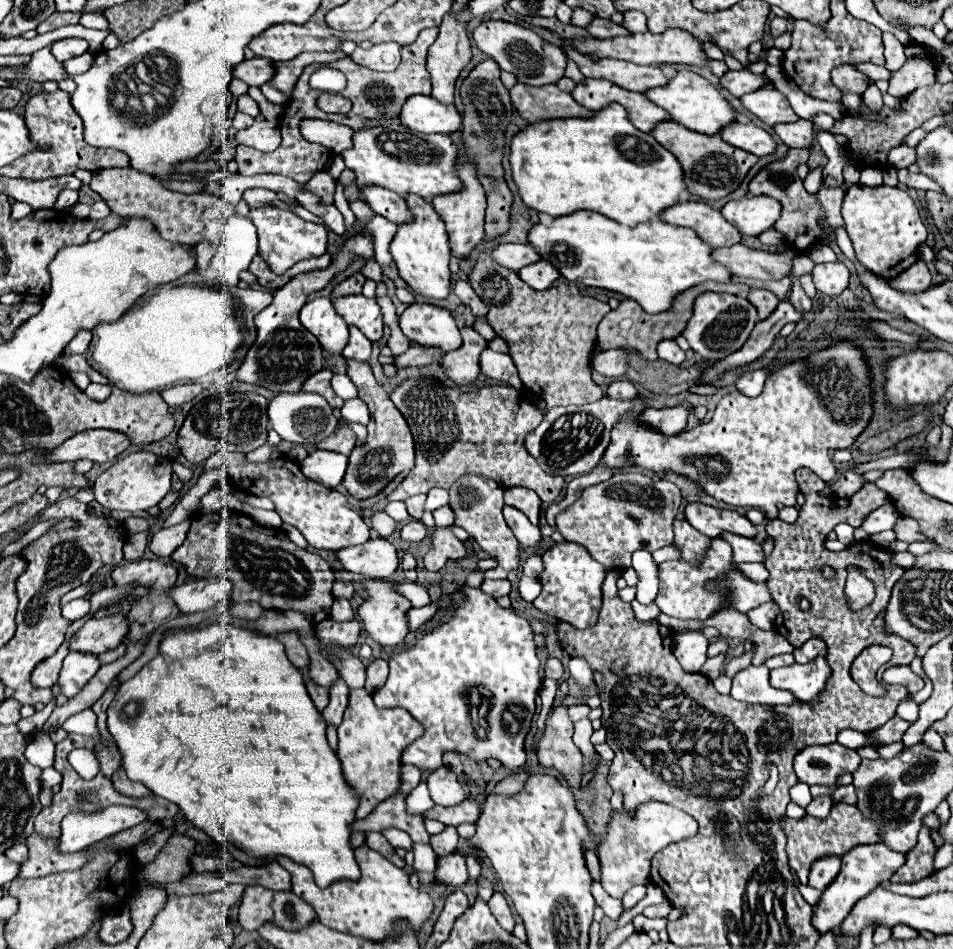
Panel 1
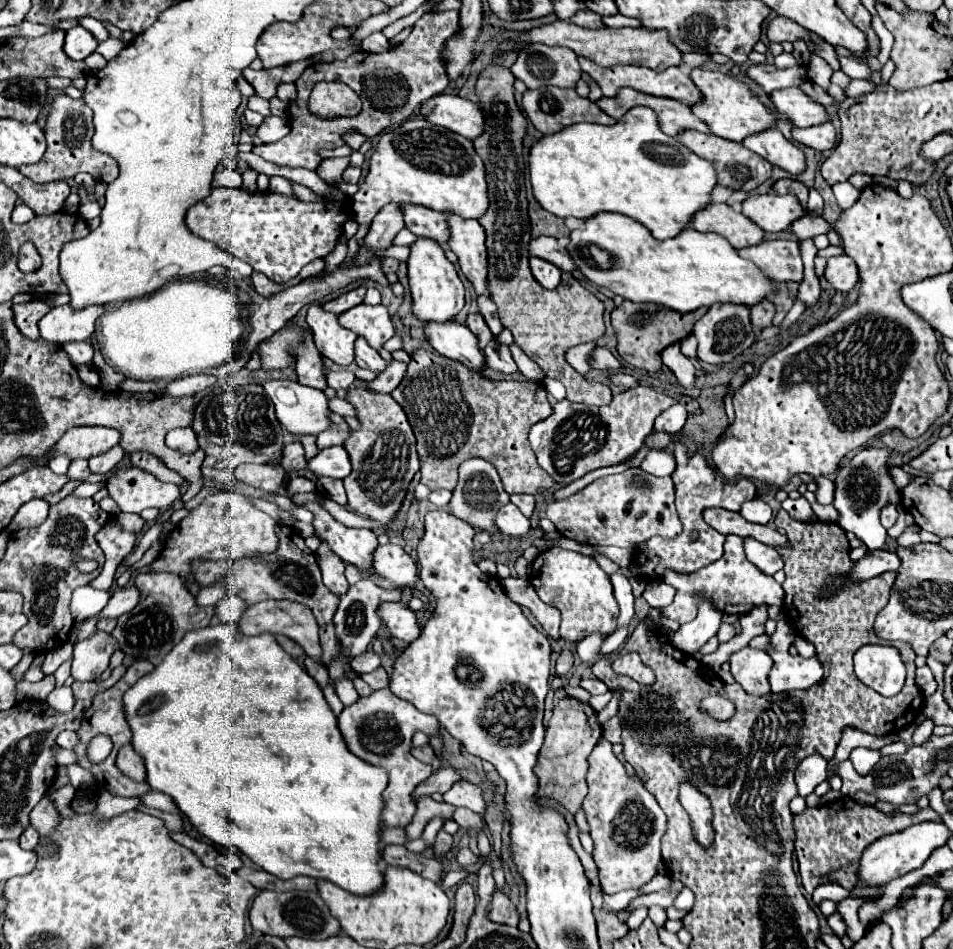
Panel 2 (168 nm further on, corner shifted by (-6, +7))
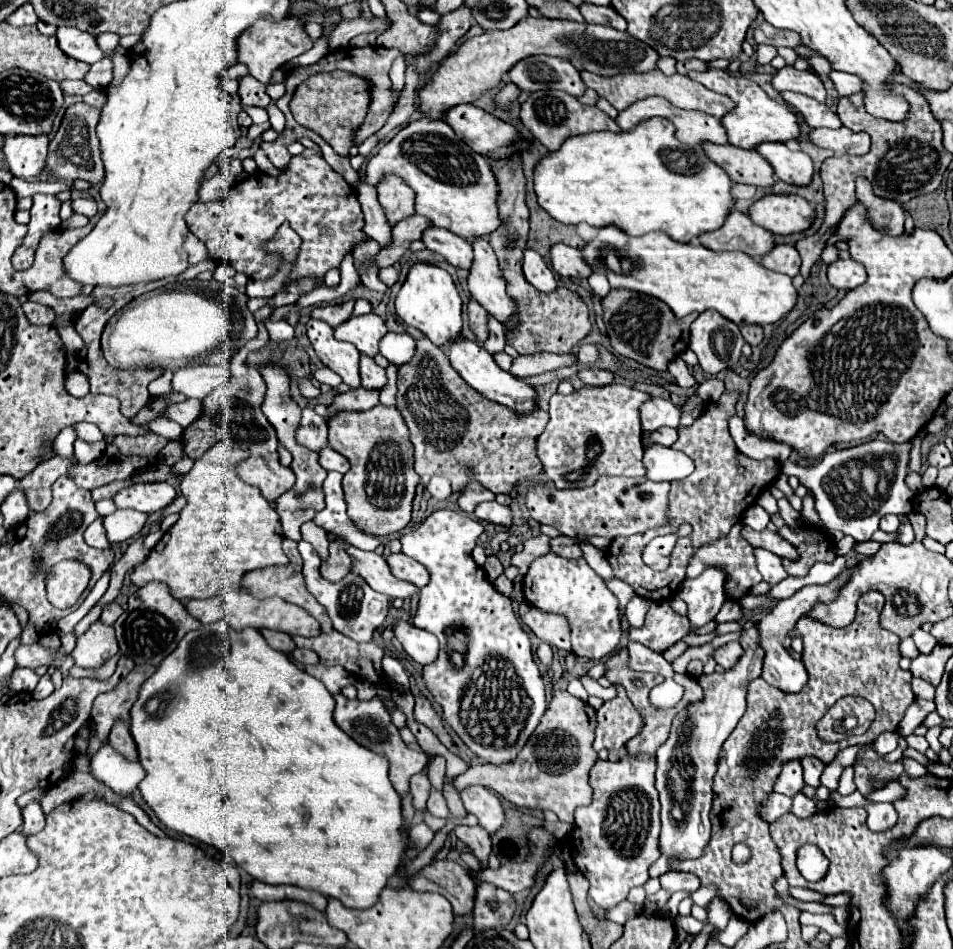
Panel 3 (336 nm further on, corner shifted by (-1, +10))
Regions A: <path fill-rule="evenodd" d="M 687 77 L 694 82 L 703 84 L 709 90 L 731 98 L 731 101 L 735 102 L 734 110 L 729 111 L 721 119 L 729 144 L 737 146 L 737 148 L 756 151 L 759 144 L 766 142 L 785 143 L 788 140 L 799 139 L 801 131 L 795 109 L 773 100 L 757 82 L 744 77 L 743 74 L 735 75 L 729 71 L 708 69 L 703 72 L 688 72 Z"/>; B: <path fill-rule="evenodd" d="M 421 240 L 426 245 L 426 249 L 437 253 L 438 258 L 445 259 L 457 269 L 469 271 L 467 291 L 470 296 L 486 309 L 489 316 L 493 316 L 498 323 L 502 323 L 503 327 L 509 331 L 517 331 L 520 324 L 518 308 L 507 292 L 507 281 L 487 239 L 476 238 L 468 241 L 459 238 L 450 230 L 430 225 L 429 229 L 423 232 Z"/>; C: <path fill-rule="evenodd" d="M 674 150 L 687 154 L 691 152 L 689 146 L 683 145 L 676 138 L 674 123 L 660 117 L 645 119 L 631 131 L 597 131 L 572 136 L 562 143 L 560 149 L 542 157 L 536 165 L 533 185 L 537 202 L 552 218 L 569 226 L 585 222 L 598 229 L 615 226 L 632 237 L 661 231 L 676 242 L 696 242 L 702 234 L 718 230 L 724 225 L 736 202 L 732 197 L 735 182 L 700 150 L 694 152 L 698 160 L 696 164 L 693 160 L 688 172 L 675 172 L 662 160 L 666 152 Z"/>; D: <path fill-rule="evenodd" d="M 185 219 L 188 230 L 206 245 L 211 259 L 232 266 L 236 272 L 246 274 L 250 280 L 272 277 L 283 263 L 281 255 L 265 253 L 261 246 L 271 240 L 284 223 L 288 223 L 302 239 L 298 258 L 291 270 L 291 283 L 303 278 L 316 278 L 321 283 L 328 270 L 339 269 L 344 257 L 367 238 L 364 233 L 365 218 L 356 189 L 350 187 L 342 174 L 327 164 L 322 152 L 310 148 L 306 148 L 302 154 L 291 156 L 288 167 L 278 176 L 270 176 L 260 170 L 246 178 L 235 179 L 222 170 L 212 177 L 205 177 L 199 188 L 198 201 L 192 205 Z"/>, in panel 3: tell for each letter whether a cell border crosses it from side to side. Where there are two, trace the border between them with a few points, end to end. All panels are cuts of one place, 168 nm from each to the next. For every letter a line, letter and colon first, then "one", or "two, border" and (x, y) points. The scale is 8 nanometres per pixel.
A: one
B: two, border (469, 241), (473, 254), (469, 271)
C: one
D: two, border (236, 179), (224, 199), (214, 199), (205, 202), (198, 201)

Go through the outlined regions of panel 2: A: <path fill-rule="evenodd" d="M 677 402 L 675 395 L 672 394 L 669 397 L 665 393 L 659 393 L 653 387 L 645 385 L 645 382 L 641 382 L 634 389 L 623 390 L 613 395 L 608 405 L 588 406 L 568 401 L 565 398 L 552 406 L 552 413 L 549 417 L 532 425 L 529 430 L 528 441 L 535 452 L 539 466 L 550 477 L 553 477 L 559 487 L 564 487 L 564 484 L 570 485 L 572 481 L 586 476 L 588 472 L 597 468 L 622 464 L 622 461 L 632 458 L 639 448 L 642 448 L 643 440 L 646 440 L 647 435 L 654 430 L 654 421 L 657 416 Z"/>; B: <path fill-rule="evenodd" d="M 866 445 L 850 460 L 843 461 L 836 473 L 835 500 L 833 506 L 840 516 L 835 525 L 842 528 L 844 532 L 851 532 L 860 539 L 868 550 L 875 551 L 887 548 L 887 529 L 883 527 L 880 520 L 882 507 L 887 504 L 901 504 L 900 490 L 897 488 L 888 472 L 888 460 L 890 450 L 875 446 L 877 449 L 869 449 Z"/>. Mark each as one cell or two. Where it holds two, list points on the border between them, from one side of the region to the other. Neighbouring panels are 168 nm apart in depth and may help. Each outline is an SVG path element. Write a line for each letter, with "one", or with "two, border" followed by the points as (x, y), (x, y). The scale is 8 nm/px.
A: one
B: one

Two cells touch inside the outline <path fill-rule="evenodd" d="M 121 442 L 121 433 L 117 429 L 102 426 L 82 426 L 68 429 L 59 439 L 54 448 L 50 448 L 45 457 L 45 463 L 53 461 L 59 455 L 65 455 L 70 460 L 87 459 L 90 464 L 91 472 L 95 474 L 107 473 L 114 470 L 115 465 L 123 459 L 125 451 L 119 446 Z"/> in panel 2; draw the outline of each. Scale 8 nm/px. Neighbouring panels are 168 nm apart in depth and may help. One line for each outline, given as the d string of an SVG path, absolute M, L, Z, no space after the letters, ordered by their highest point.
M102 426L74 427L65 432L63 437L59 439L58 444L54 445L54 448L50 448L48 455L45 457L45 463L53 461L59 455L65 455L70 460L87 459L89 461L91 457L103 455L113 447L119 446L119 442L121 442L121 433L117 429Z
M115 446L107 453L91 457L89 460L91 472L95 474L107 473L111 470L114 470L115 465L123 459L125 451L120 446Z

